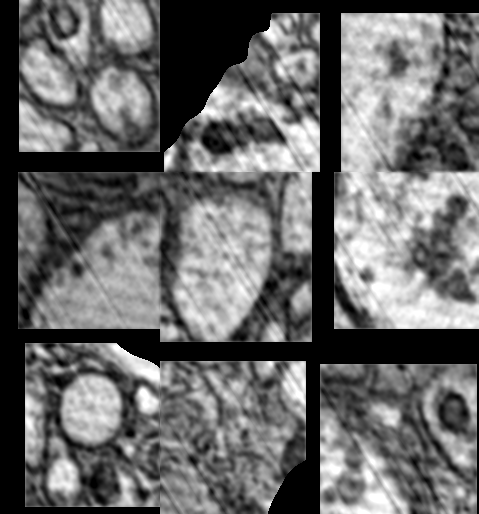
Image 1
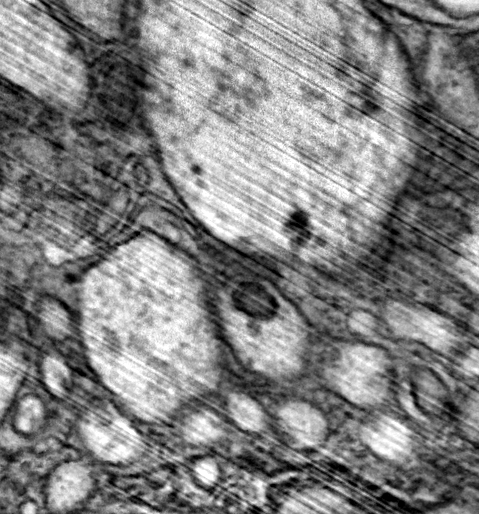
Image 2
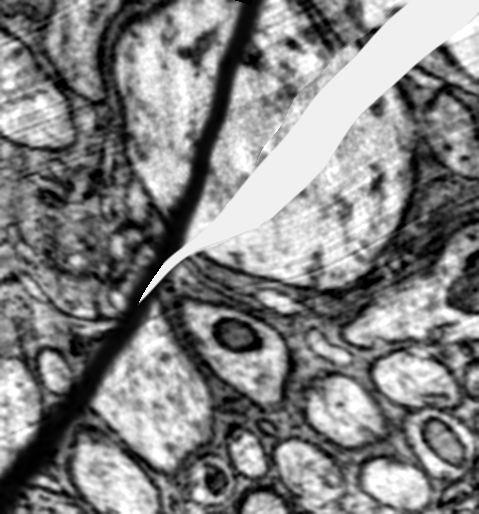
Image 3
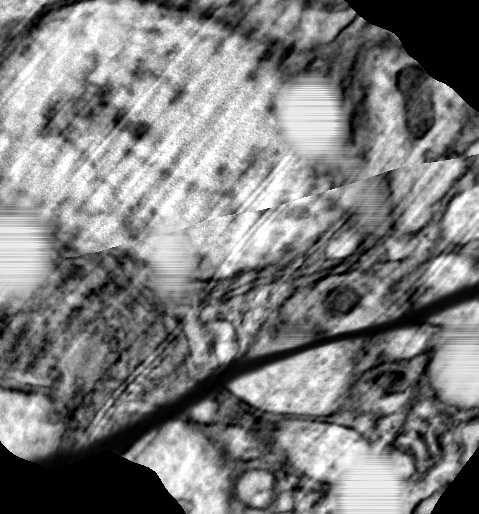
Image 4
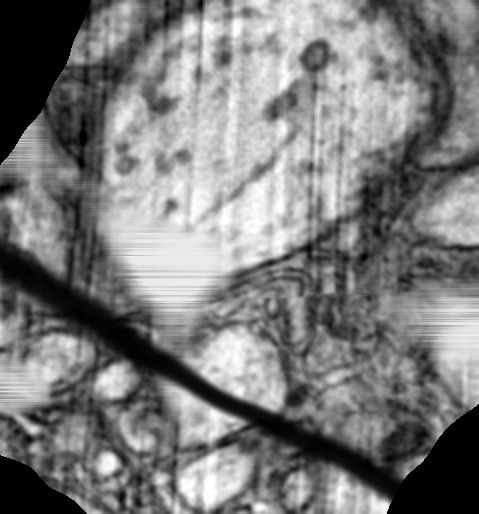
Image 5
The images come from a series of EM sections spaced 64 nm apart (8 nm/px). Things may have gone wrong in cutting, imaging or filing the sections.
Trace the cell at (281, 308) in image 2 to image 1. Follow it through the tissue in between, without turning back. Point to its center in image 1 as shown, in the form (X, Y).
(465, 449)

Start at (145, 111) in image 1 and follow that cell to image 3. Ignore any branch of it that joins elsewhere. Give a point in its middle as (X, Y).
(343, 411)

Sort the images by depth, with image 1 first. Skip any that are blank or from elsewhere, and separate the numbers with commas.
1, 4, 3, 5, 2

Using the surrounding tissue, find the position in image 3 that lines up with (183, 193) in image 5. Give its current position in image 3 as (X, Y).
(317, 226)

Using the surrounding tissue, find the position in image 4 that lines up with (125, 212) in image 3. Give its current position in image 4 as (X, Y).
(157, 295)

